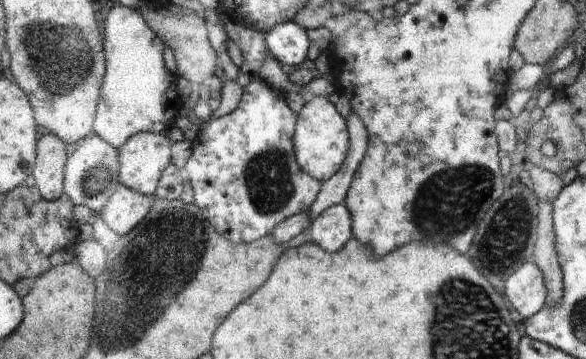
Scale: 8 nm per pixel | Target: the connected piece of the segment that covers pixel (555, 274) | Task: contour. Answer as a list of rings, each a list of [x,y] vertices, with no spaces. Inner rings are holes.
[[[538,200],[537,238],[534,256],[531,259],[544,273],[547,284],[547,306],[556,307],[562,303],[564,295],[562,268],[556,251],[556,236],[552,225],[552,204]]]

